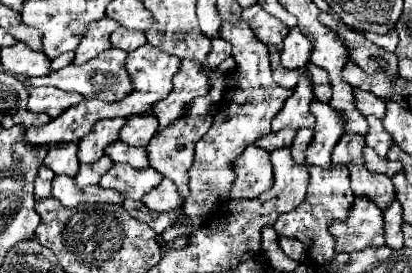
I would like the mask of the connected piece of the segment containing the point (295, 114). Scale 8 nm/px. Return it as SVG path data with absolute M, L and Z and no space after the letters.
M305 77L305 81L301 81L301 85L297 85L295 93L285 101L283 109L277 113L277 117L273 119L273 133L291 127L291 129L303 129L303 127L313 127L315 125L315 117L309 111L309 101L313 97L313 83L309 81L309 77Z

